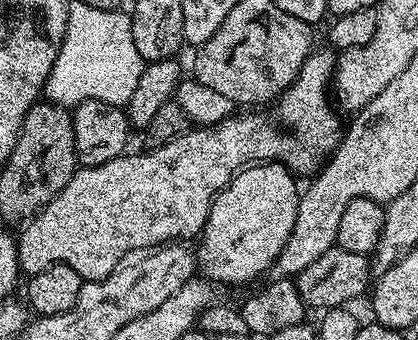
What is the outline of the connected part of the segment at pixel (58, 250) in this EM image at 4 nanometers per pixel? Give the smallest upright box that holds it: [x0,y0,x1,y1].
[16,47,344,281]

